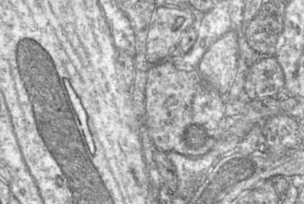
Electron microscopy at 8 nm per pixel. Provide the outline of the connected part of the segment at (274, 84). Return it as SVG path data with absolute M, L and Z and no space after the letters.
M274 55L262 57L248 69L244 92L247 100L275 97L285 85L284 73Z

